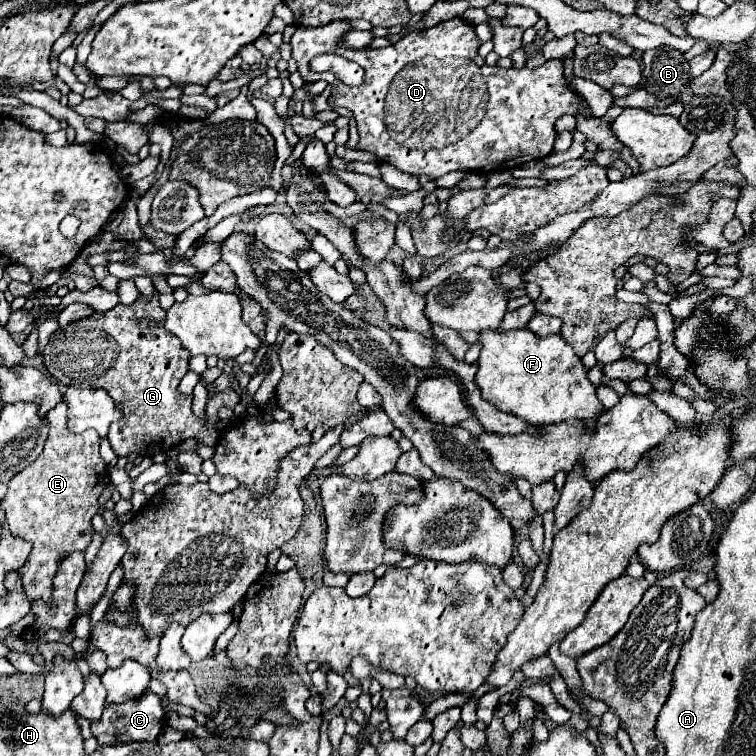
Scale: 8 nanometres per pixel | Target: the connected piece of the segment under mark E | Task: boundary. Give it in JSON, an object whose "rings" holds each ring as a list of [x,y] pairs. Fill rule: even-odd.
{"rings":[[[65,399],[47,413],[47,419],[51,431],[41,455],[9,481],[9,491],[3,499],[3,511],[11,535],[31,543],[31,553],[25,565],[17,569],[23,593],[31,603],[49,603],[61,555],[85,551],[91,543],[91,519],[99,513],[99,497],[109,485],[109,471],[99,455],[99,435],[93,431],[81,435],[69,431]]]}

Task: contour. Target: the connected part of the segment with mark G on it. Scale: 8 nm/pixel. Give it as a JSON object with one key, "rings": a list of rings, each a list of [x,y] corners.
{"rings":[[[159,291],[153,293],[151,299],[145,299],[143,295],[137,297],[131,305],[117,305],[105,313],[93,313],[91,317],[85,317],[81,321],[75,321],[73,325],[67,325],[65,329],[57,329],[49,345],[45,347],[45,367],[47,371],[59,379],[65,385],[77,385],[77,387],[103,387],[109,391],[113,401],[125,409],[125,417],[109,427],[109,443],[113,451],[121,457],[129,453],[147,455],[153,457],[157,453],[167,453],[169,449],[177,447],[189,437],[199,437],[201,443],[213,447],[217,444],[219,430],[212,427],[203,427],[203,419],[195,419],[191,413],[191,397],[179,393],[179,381],[187,373],[189,367],[189,351],[181,347],[177,337],[167,333],[161,327],[145,325],[143,319],[154,318],[156,321],[164,321],[165,310],[159,304]]]}

